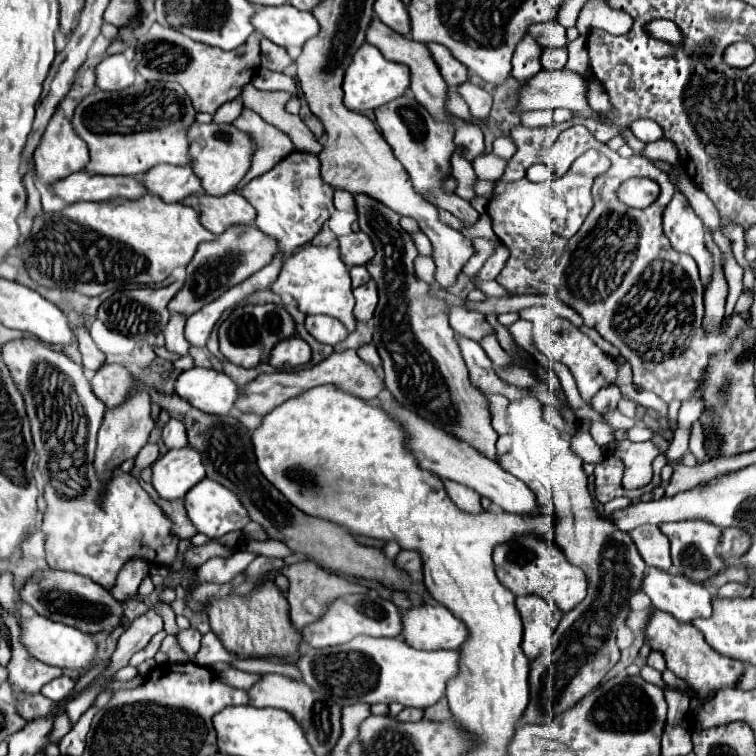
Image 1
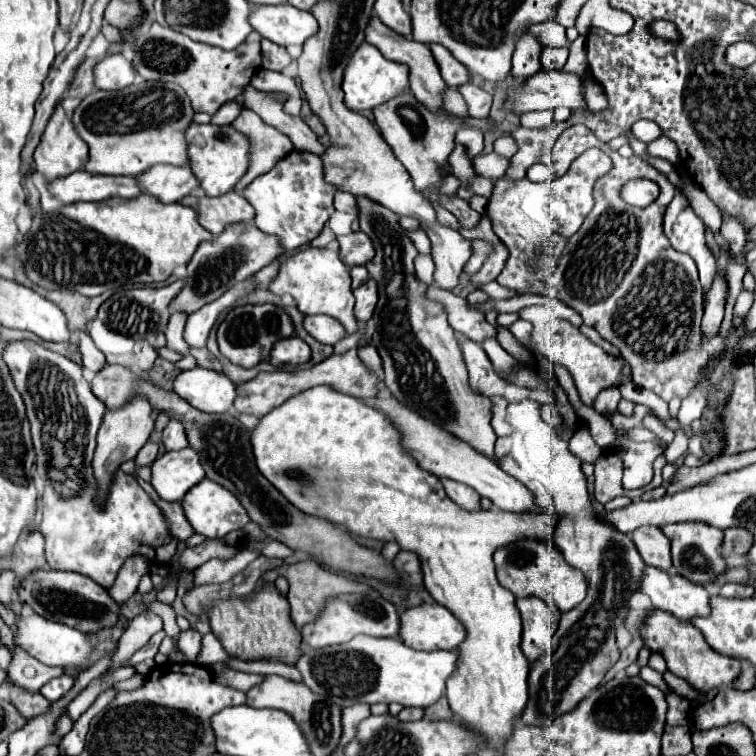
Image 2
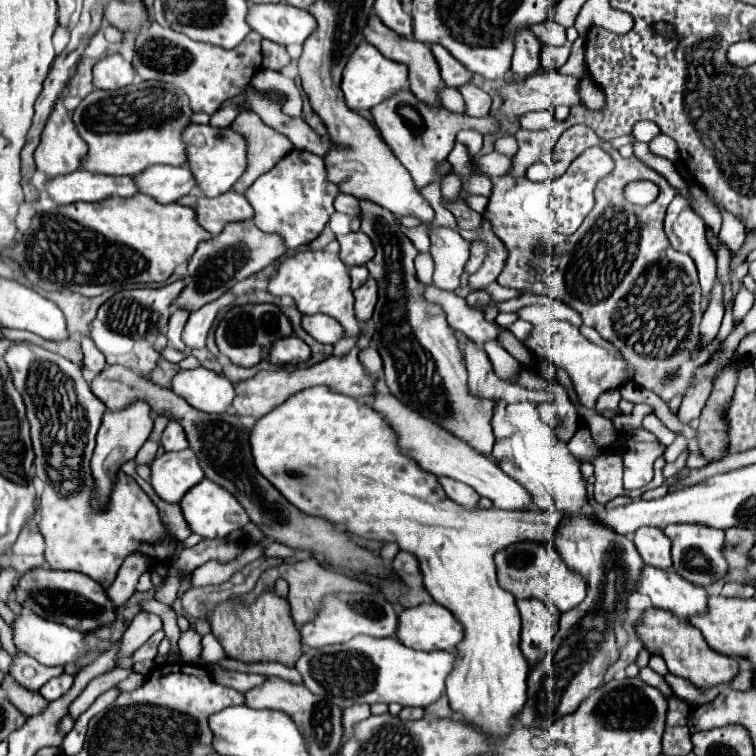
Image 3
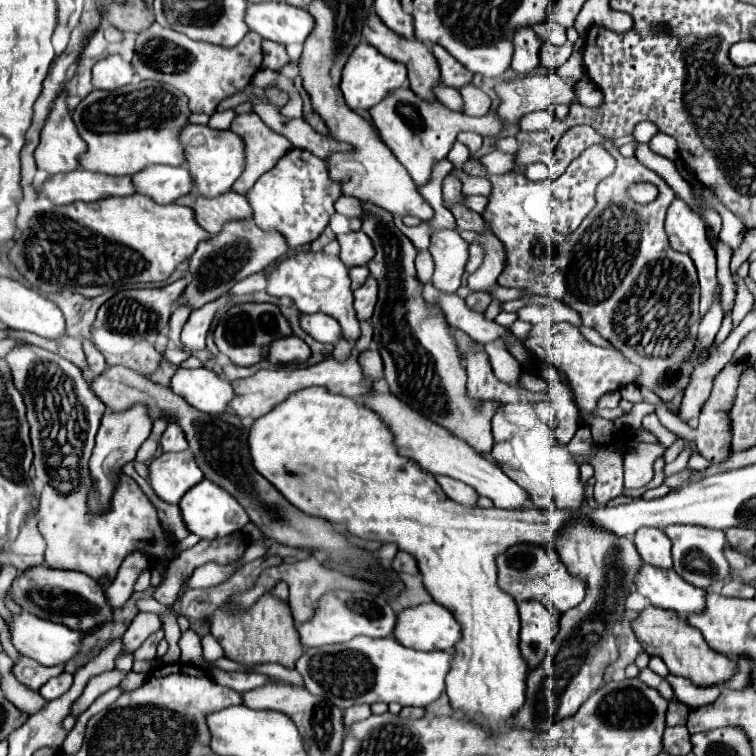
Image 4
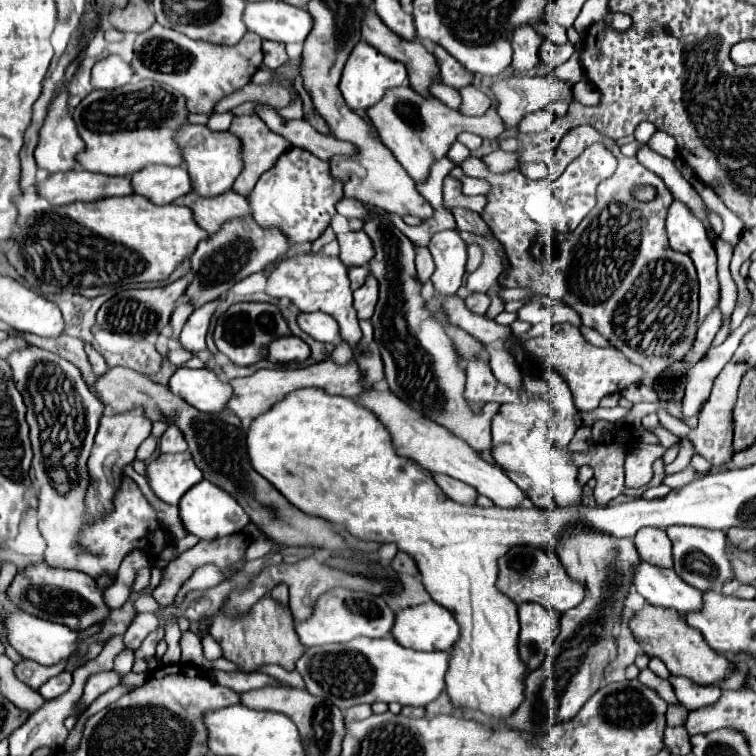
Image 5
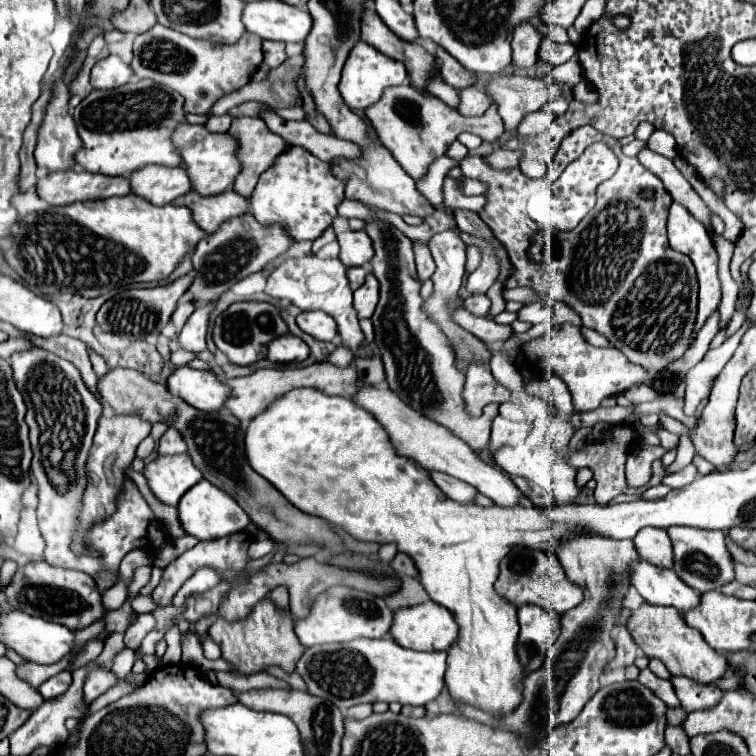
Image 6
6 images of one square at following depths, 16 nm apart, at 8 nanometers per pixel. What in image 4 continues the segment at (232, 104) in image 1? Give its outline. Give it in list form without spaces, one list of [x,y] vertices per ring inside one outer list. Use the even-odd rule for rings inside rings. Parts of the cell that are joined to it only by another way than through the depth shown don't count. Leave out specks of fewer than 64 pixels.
[[[226,108],[226,110],[220,110],[220,112],[212,114],[208,124],[214,126],[214,128],[228,128],[234,118],[236,118],[236,110],[234,108]]]

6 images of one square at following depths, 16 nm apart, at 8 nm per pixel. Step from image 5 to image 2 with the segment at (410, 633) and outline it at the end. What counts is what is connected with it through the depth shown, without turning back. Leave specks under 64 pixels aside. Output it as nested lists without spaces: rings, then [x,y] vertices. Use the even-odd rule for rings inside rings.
[[[420,604],[402,612],[400,620],[404,620],[404,628],[400,630],[400,638],[416,648],[416,650],[456,650],[466,636],[464,624],[442,604]]]

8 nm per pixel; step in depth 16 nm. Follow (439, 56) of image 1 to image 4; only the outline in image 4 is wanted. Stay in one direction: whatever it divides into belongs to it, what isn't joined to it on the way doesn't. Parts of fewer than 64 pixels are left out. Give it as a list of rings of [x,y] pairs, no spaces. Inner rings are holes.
[[[434,44],[432,46],[432,54],[436,56],[438,60],[438,66],[440,66],[440,76],[444,80],[446,86],[452,86],[452,88],[460,88],[464,84],[468,84],[472,80],[472,72],[468,72],[460,62],[454,60],[452,54],[448,54],[446,48]]]

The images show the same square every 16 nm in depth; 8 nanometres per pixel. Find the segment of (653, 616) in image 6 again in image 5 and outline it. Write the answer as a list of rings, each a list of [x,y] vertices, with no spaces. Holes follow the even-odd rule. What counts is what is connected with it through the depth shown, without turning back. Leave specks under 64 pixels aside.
[[[644,606],[632,620],[630,628],[640,642],[642,650],[648,656],[658,656],[674,676],[684,676],[690,680],[696,680],[696,684],[718,684],[726,680],[730,674],[736,672],[736,664],[728,660],[724,654],[714,652],[706,640],[696,632],[696,628],[688,626],[684,618],[680,618],[670,608],[658,608],[658,606]]]

